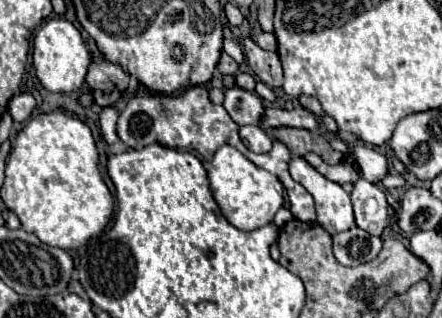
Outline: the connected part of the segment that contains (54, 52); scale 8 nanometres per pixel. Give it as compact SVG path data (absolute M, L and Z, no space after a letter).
M62 18L46 20L34 34L34 48L32 48L34 68L40 84L50 92L80 92L84 86L84 78L90 66L90 52L82 40L78 28L72 22Z

